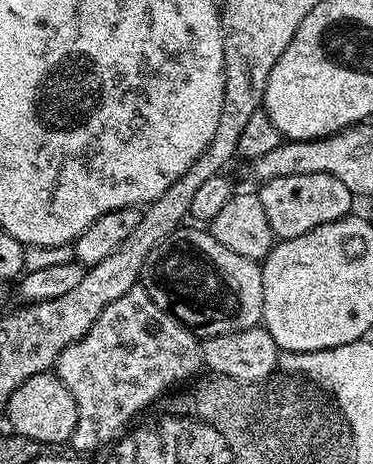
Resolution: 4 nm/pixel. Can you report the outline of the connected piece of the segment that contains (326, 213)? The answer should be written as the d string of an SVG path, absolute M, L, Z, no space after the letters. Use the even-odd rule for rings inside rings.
M297 173L293 177L273 177L258 188L257 194L261 205L265 205L265 213L269 213L273 233L279 241L301 237L317 229L317 225L345 219L352 214L351 191L329 173Z

